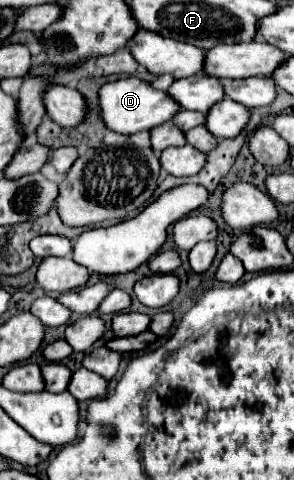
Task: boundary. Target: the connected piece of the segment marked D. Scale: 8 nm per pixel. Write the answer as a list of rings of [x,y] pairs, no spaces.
[[[134,76],[104,84],[100,88],[100,108],[102,108],[100,114],[102,114],[102,120],[106,122],[106,126],[110,130],[126,134],[126,136],[136,134],[140,130],[152,130],[152,128],[160,126],[162,122],[172,120],[174,114],[180,110],[180,106],[176,106],[176,102],[172,102],[172,98],[168,98],[168,92],[156,90],[148,82],[134,78]]]

